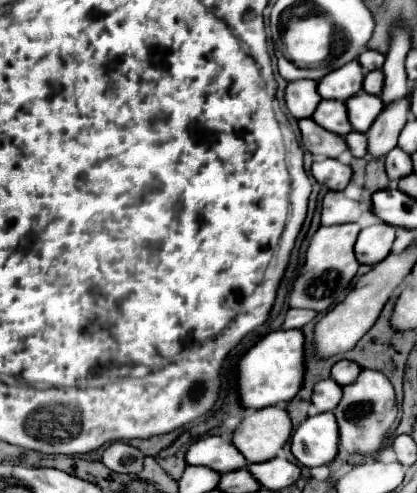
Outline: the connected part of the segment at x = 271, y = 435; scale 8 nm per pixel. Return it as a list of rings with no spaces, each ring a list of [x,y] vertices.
[[[268,406],[268,408],[256,410],[254,414],[246,416],[240,422],[240,426],[234,432],[234,446],[244,454],[244,458],[250,464],[266,462],[266,460],[272,460],[282,450],[282,446],[288,442],[290,434],[292,434],[292,420],[290,420],[288,410],[280,408],[280,406]]]

